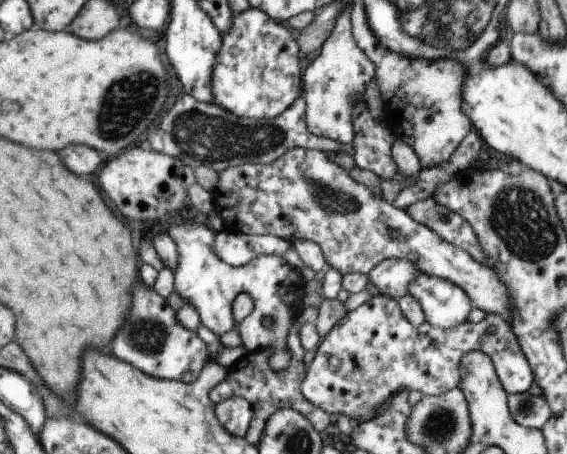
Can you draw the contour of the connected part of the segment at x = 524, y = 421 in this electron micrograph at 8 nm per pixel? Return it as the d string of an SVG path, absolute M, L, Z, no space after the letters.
M528 392L506 395L507 407L511 419L526 428L541 429L549 419L549 404L541 396Z

